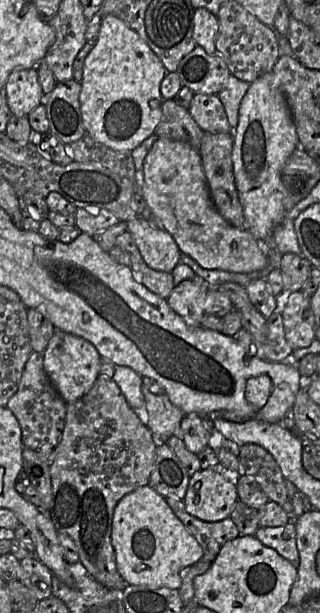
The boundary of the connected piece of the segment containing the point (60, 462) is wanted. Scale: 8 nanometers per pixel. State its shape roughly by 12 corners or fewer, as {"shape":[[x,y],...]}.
{"shape":[[99,375],[67,404],[48,518],[88,576],[127,587],[114,509],[148,485],[156,447]]}

